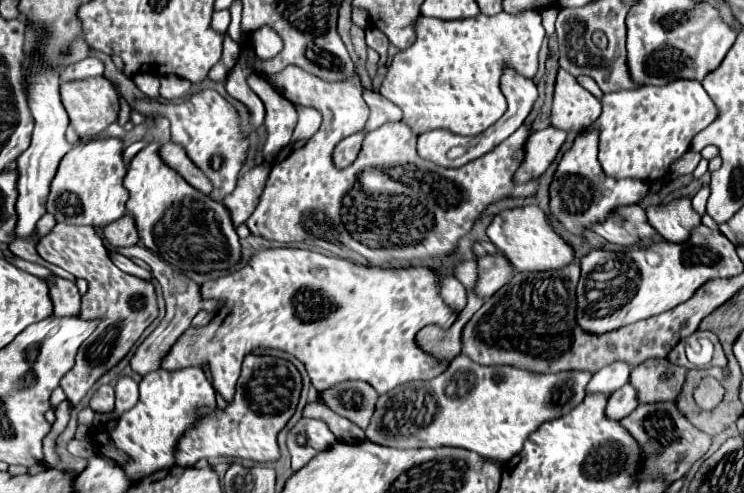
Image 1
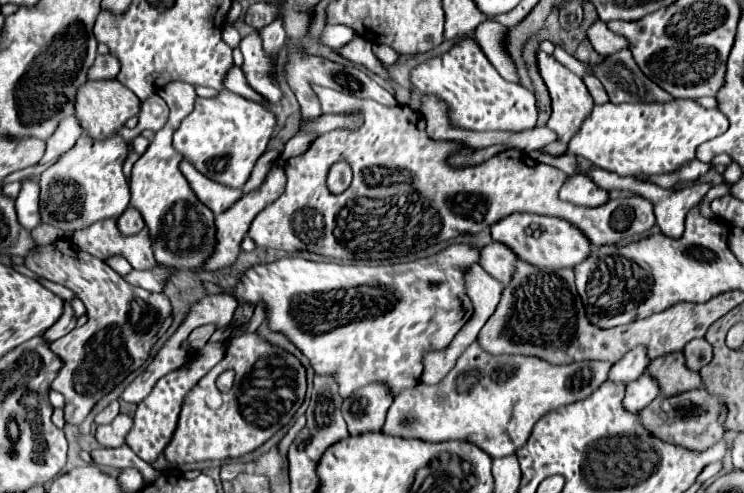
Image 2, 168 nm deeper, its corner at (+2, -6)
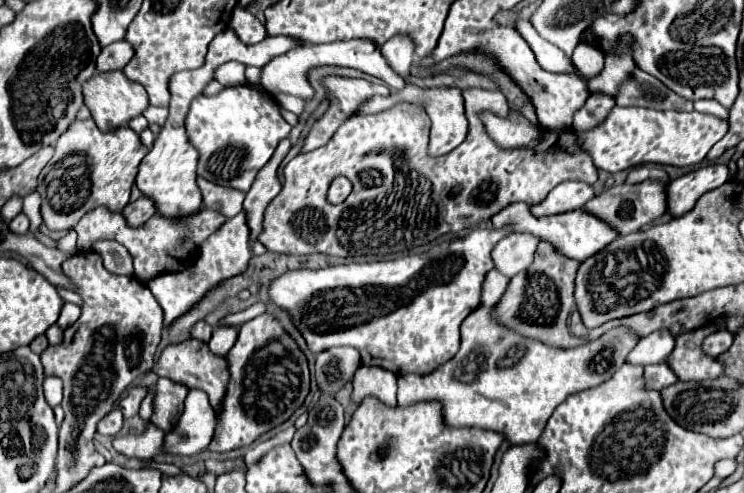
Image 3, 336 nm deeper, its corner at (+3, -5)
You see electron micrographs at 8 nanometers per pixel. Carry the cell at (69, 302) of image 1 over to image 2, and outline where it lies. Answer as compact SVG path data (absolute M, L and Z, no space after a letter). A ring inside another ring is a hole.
M64 302L64 312L62 312L60 320L50 328L50 332L46 332L46 334L44 334L44 338L48 338L50 342L54 342L54 340L62 338L64 334L72 332L72 330L76 328L76 322L78 322L78 318L74 316L72 304L70 304L70 302Z

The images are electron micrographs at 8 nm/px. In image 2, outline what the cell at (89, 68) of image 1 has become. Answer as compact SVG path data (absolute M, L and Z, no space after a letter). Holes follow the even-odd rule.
M112 54L106 56L96 56L94 66L88 70L88 80L112 80L120 70L118 60Z

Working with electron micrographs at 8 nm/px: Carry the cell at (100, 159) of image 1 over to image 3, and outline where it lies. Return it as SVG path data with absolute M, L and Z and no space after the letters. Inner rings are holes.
M75 119L69 125L69 129L61 135L61 139L57 141L53 159L45 165L45 169L39 175L37 191L43 199L41 215L43 215L45 225L53 231L73 229L77 221L81 219L81 215L85 215L85 211L91 211L93 207L99 207L99 205L105 205L111 211L121 211L129 203L131 187L137 177L137 167L147 153L149 149L141 143L139 135L131 127L119 127L111 133L101 133L93 119L85 119L85 121Z

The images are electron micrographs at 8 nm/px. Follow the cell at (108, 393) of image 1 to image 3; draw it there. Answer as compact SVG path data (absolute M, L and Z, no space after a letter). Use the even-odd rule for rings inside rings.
M113 409L107 417L103 417L99 421L99 433L101 435L109 435L109 437L115 437L123 427L123 415L119 409Z

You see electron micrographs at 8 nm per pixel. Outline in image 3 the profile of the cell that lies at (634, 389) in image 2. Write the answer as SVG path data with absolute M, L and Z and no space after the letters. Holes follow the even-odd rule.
M665 361L645 367L645 387L649 387L649 389L661 391L663 387L673 385L675 381L677 381L677 375Z

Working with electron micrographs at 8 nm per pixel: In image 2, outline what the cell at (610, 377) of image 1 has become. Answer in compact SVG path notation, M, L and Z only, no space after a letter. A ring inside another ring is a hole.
M644 348L630 350L618 364L614 364L608 372L608 380L616 384L628 384L632 380L638 380L638 376L644 374L648 364Z

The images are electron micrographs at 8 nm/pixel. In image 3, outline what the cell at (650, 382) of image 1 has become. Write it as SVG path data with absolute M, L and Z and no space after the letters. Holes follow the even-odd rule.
M707 323L691 333L683 333L677 337L677 345L669 355L667 363L673 365L679 381L705 381L723 375L723 363L719 363L717 357L705 355L701 349L703 339L721 329L725 327L717 323Z

